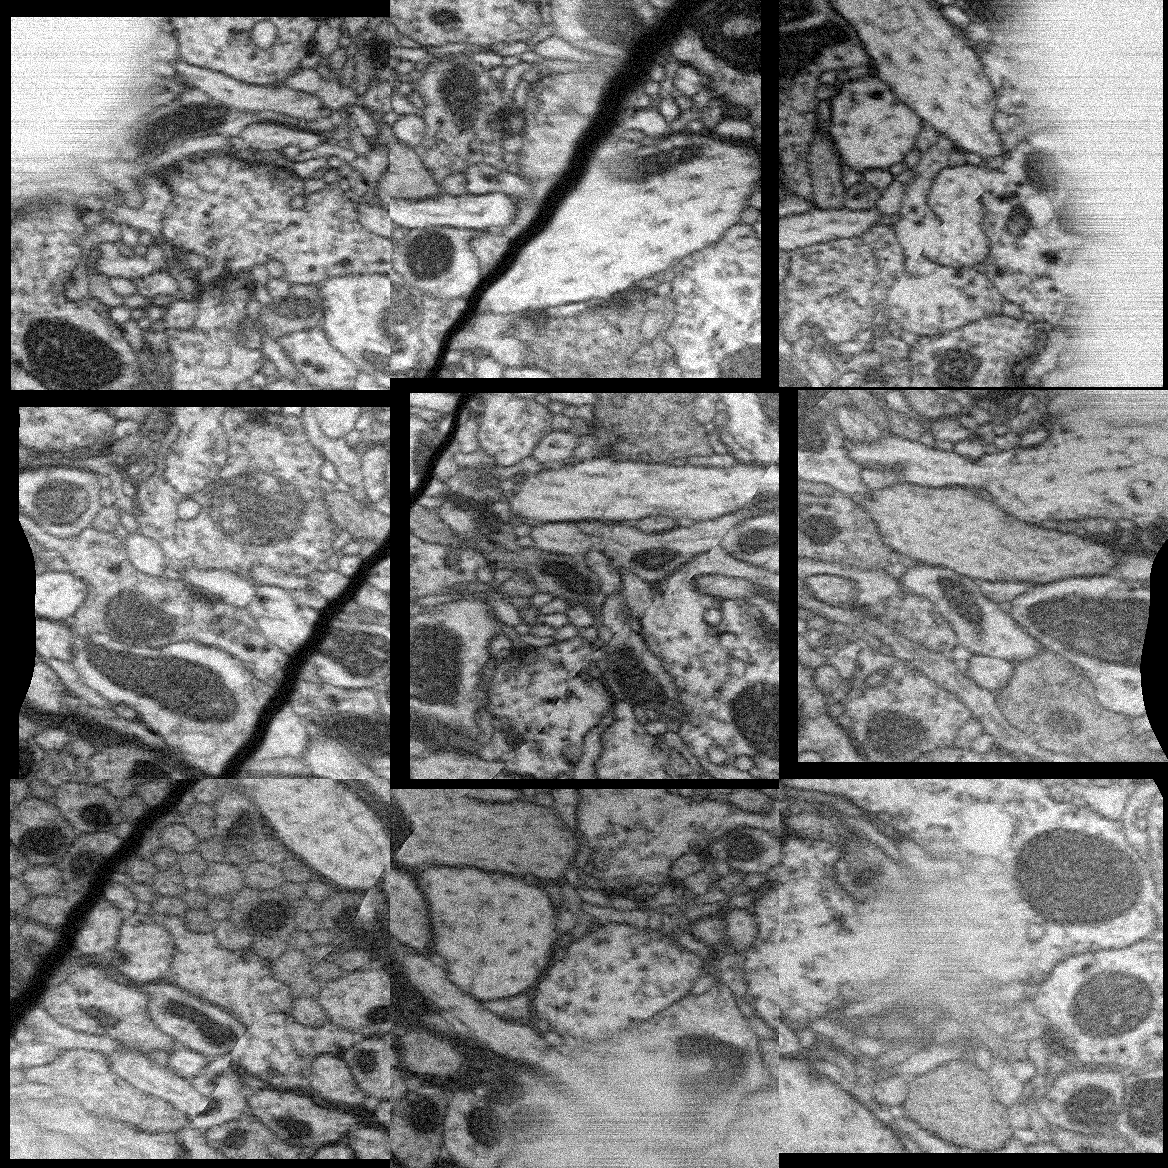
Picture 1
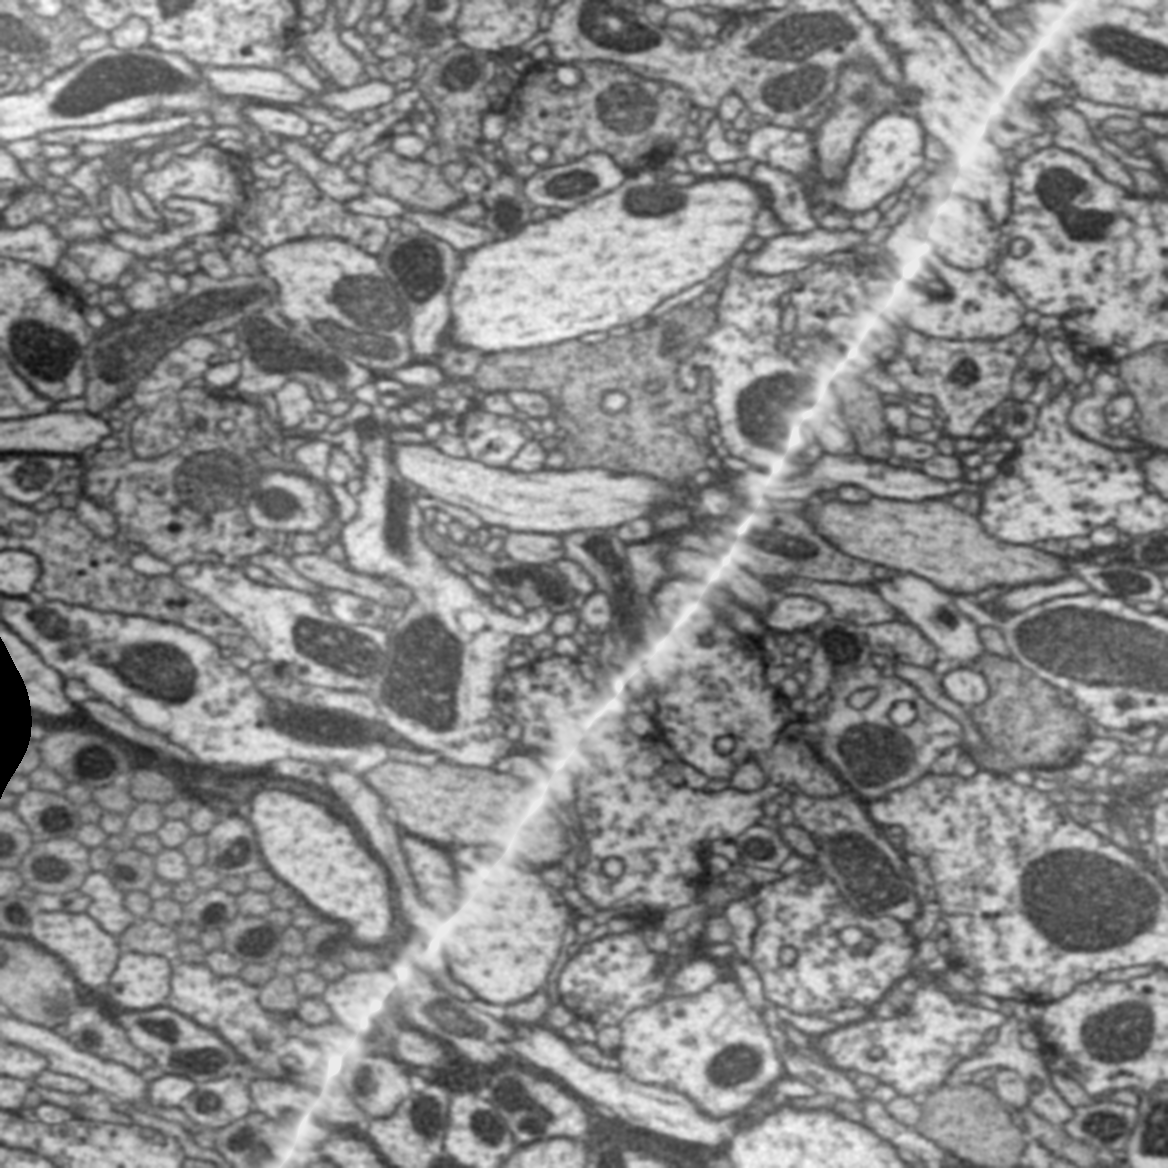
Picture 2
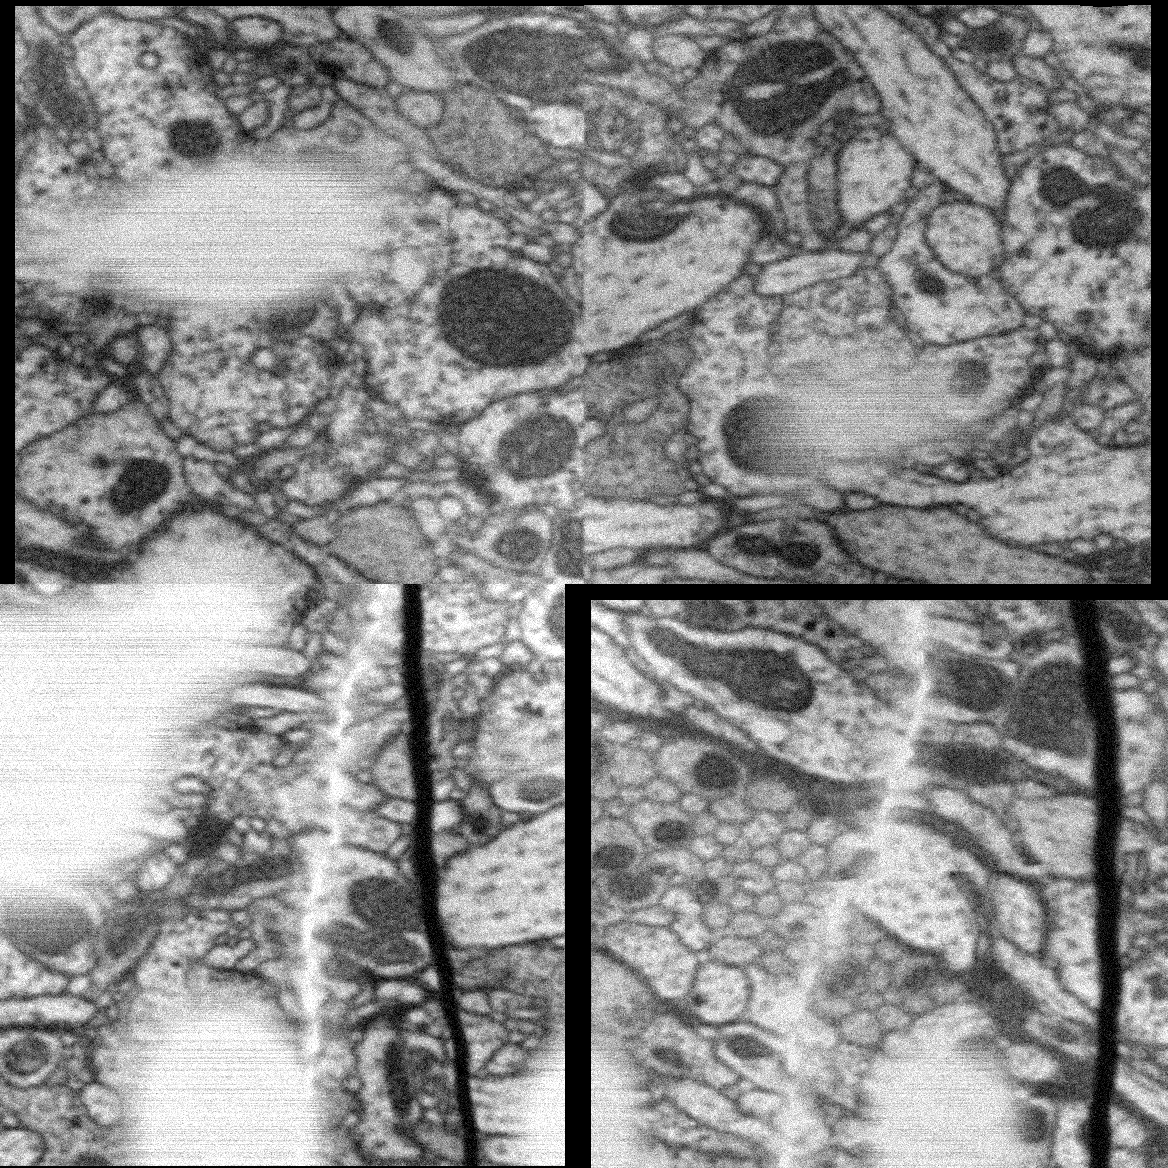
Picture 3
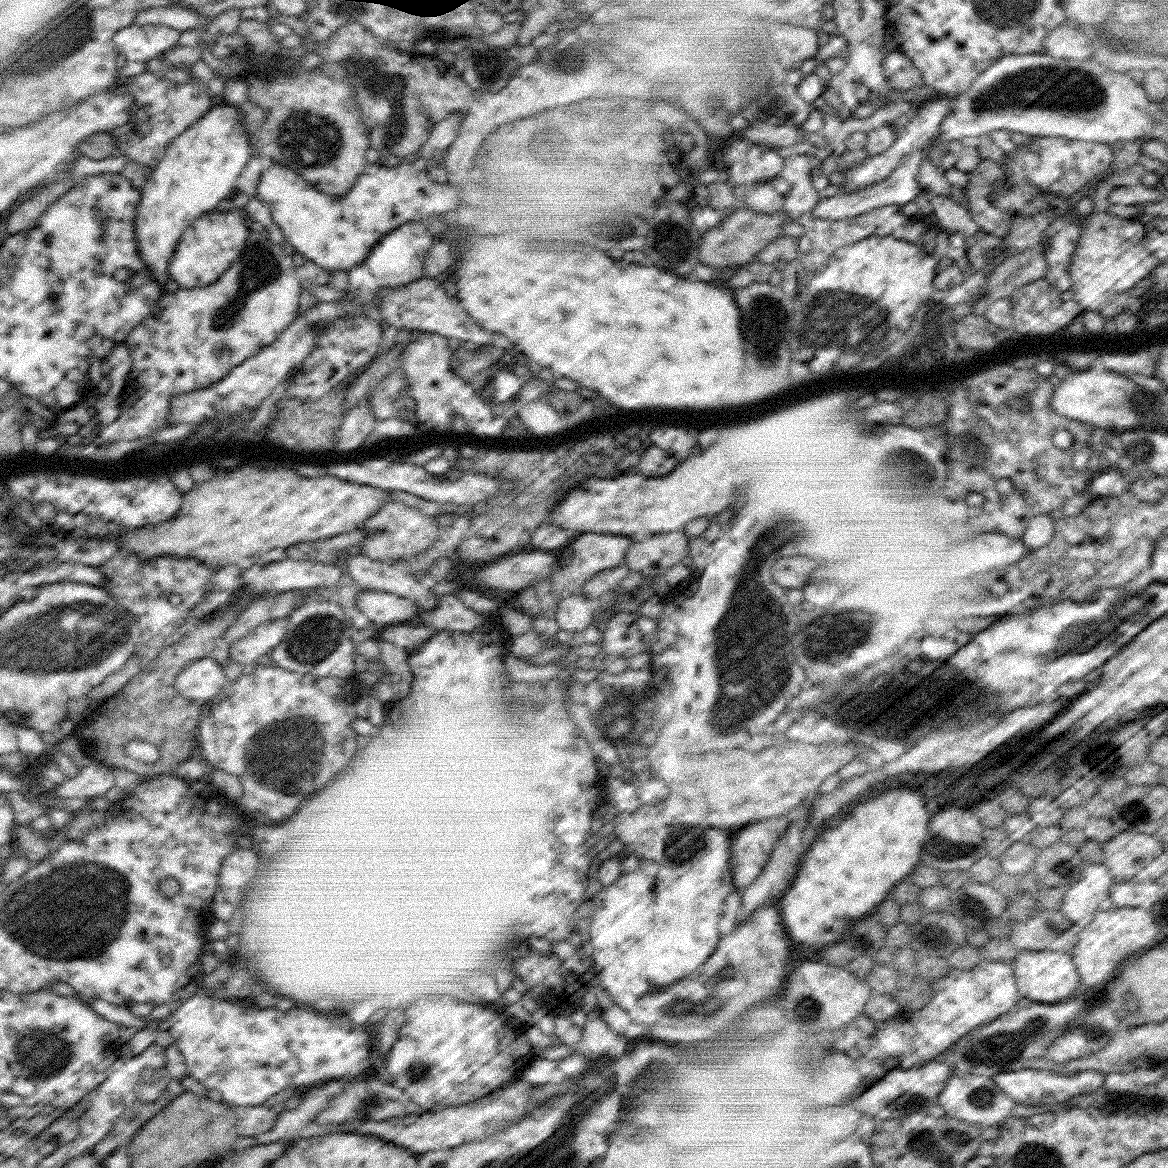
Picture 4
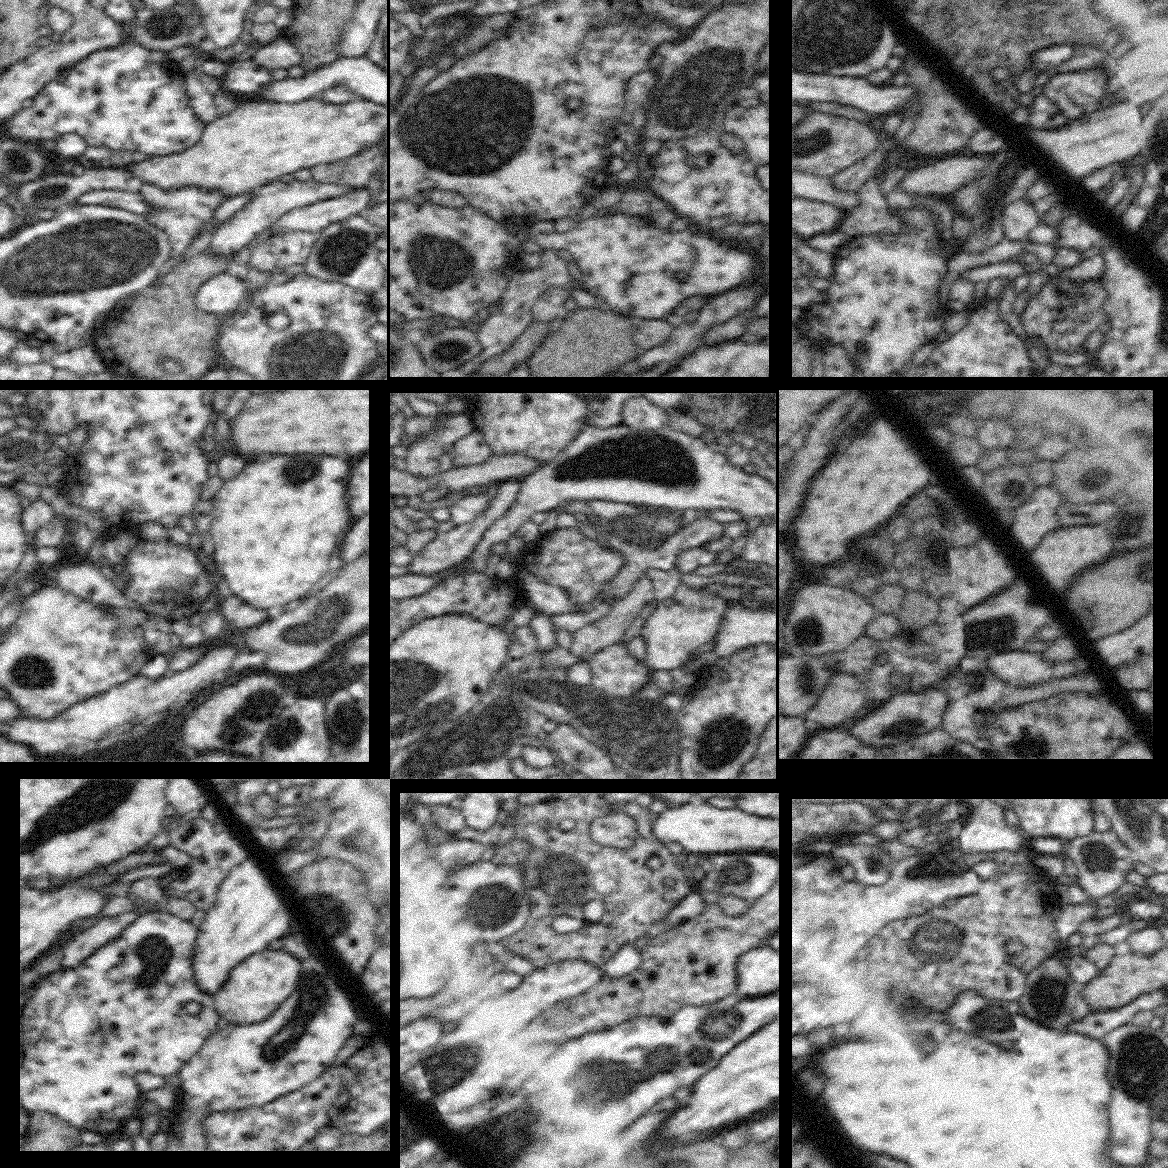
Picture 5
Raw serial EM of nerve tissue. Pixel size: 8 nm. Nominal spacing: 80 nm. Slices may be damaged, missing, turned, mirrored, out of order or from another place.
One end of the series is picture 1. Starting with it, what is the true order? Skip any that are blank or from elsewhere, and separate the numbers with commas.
1, 3, 2, 5, 4

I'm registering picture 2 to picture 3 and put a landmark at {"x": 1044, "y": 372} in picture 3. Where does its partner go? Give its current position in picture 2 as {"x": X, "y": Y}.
{"x": 1042, "y": 368}

